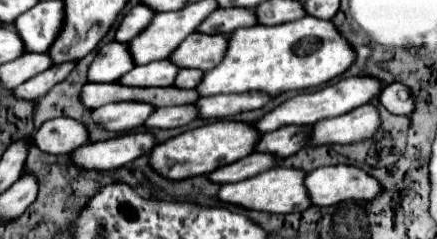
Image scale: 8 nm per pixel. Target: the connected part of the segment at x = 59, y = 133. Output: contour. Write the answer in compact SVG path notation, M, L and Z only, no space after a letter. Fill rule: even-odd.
M51 119L35 131L33 143L43 153L67 155L87 143L87 129L81 123L75 123L75 119Z

